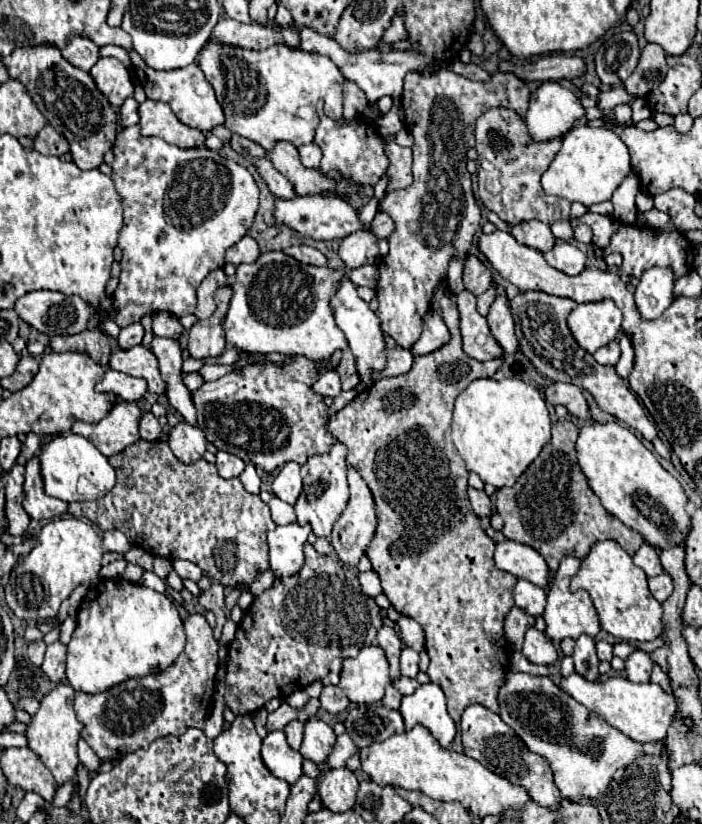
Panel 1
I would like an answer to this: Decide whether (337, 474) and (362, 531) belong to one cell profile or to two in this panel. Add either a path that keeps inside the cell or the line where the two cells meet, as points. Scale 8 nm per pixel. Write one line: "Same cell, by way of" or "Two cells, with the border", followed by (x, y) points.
Two cells, with the border (330, 536), (335, 522), (341, 516), (349, 501), (348, 465)

